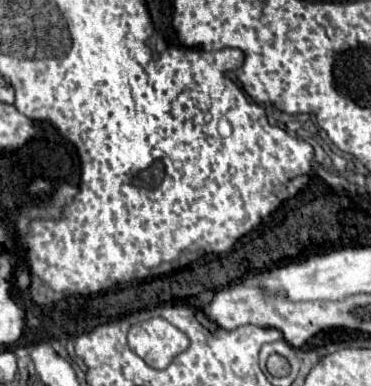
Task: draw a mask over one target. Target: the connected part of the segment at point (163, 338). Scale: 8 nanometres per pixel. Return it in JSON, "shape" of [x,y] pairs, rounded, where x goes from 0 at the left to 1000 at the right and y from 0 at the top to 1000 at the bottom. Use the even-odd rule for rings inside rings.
{"shape":[[[434,821],[364,837],[342,878],[348,899],[412,956],[445,956],[466,925],[509,899],[509,873]]]}

